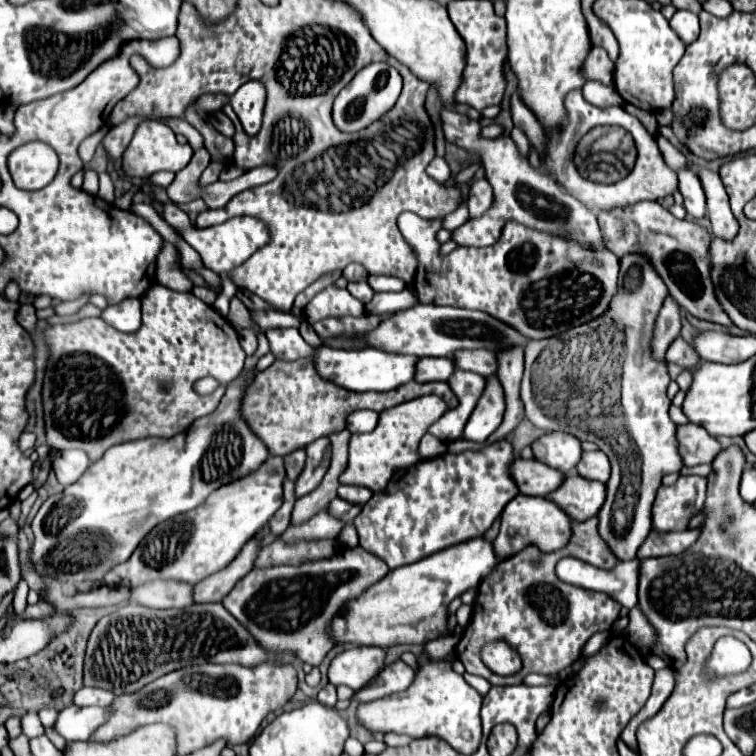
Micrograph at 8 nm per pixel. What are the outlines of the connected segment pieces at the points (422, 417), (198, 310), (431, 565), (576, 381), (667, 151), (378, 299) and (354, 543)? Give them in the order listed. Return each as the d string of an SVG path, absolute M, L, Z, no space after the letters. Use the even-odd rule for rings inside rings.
M421 396L407 404L399 404L397 408L383 410L379 414L379 424L373 432L353 434L349 440L349 460L347 468L341 472L339 482L347 485L365 486L373 492L385 490L391 474L399 468L413 466L419 462L417 446L427 428L445 414L447 406L443 398L437 396Z
M155 284L149 288L149 296L145 292L141 304L143 322L141 328L133 334L117 332L101 318L85 318L73 324L55 324L45 330L49 360L43 378L41 400L45 414L45 438L49 448L79 448L87 452L91 462L97 462L111 446L121 442L141 440L147 436L173 438L175 434L185 432L193 420L211 414L219 406L227 384L241 374L247 354L239 344L235 328L221 320L213 308L199 300L193 292L173 292L161 284ZM205 376L211 376L219 382L217 390L207 396L197 394L193 388L193 384ZM155 382L167 382L167 390L155 388Z
M481 536L449 546L421 562L391 570L381 582L367 588L365 594L343 608L341 616L333 622L333 636L339 644L357 642L381 648L393 644L425 644L445 632L449 602L461 596L467 588L479 586L501 560L503 558L495 554L493 544Z
M625 254L621 258L619 292L605 316L547 340L531 340L525 348L525 374L521 380L525 416L537 428L547 432L571 432L581 440L595 442L609 456L611 478L607 482L607 500L597 518L599 536L607 542L609 550L619 562L633 560L639 546L651 532L651 506L655 492L661 486L661 478L683 468L683 458L679 454L679 442L675 436L677 426L669 418L671 400L667 398L667 364L655 362L649 348L655 318L667 296L669 288L649 258L643 254Z
M658 134L656 137L658 137L657 144L666 164L676 172L686 168L688 164L687 157L662 135Z
M407 286L401 292L381 292L375 294L369 304L365 304L365 310L369 314L393 314L403 308L411 308L417 304L417 294L413 286Z
M346 524L338 536L340 544L345 548L355 548L359 545L357 531L353 524Z

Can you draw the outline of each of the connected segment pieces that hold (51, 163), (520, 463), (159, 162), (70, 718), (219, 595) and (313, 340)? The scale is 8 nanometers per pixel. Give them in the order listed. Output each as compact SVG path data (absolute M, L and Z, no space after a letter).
M29 142L9 154L7 166L17 188L39 190L57 174L57 154L49 144Z
M517 458L513 462L511 476L519 486L519 492L527 496L547 496L555 492L565 480L565 474L561 474L559 470L553 470L543 462L523 458Z
M149 120L149 122L139 124L131 144L127 146L127 150L123 154L123 170L129 176L141 176L141 178L147 178L159 170L179 172L181 168L185 168L189 164L191 156L193 156L193 148L189 144L179 144L169 126Z
M69 706L63 708L57 716L55 730L65 738L65 740L79 740L85 742L109 716L107 708L99 706L89 706L89 708L79 708L79 706Z
M257 534L253 540L249 540L243 550L237 554L237 558L225 568L219 570L219 574L213 574L205 580L201 580L197 586L193 586L193 602L205 604L205 602L221 602L233 586L253 568L253 562L259 552L259 540L261 534Z
M306 320L301 322L301 326L299 327L299 332L303 339L313 346L313 348L317 348L317 346L321 346L321 340L319 340L319 336L315 334L315 330L307 324Z

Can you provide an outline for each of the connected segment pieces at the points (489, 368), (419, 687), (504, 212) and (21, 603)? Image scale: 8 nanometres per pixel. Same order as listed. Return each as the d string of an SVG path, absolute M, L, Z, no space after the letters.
M461 350L455 354L455 366L481 374L483 378L497 376L497 356L489 350Z
M425 658L419 660L421 666L415 674L413 684L407 688L407 692L385 696L381 700L373 700L369 704L361 704L357 710L359 722L373 730L373 732L395 732L395 734L407 734L411 738L423 738L423 736L437 736L445 742L449 742L455 750L463 754L473 754L481 742L481 694L477 694L461 674L453 672L451 664L441 662L429 662Z
M451 108L441 110L443 118L443 130L445 138L451 144L457 144L459 148L467 150L469 154L477 154L477 158L485 166L485 176L489 184L493 186L493 204L491 208L475 220L465 222L453 232L453 240L459 246L491 246L499 240L503 226L507 220L515 220L523 226L533 226L537 232L553 234L559 238L577 240L583 246L603 246L603 234L597 222L597 216L583 206L577 198L567 194L549 174L541 172L539 168L533 168L517 148L517 144L511 140L511 136L499 136L499 138L483 138L481 136L481 124L475 120L469 120L461 114L457 114Z
M21 579L15 590L13 598L13 612L15 614L21 614L23 607L27 606L27 596L29 593L29 587L24 579Z

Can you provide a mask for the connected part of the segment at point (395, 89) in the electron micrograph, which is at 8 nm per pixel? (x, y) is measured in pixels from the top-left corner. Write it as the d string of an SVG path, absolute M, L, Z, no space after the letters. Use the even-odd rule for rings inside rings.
M373 62L365 66L353 80L347 84L333 104L333 120L341 132L357 132L367 128L371 122L379 120L399 98L401 94L401 74L387 62Z

